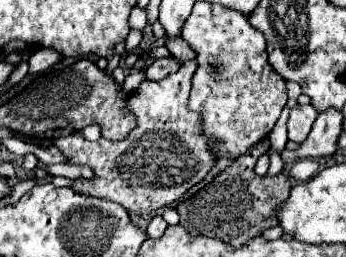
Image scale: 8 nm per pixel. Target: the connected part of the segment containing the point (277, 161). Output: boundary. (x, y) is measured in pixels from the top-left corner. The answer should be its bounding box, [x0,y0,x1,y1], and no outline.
[267,150,284,176]

